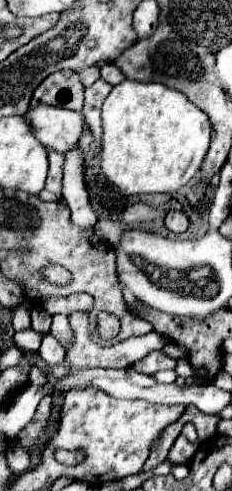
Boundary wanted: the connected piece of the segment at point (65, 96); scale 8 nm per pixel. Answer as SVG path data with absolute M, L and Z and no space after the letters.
M59 70L47 76L37 90L33 92L31 106L37 104L57 104L59 108L81 110L83 108L83 90L85 86L79 82L73 70Z

